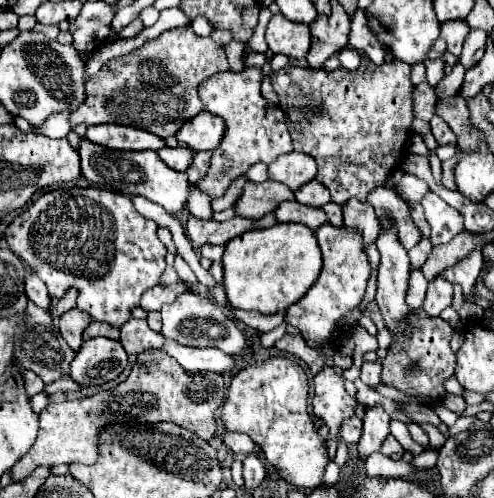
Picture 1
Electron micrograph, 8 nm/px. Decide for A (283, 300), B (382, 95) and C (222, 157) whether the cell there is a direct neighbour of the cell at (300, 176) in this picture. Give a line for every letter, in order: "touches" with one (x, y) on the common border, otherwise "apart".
A: apart
B: touches (311, 157)
C: touches (279, 156)

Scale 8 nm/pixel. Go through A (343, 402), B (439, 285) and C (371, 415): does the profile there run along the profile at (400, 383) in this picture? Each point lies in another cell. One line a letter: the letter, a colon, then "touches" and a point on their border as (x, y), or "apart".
A: apart
B: touches (427, 314)
C: apart

